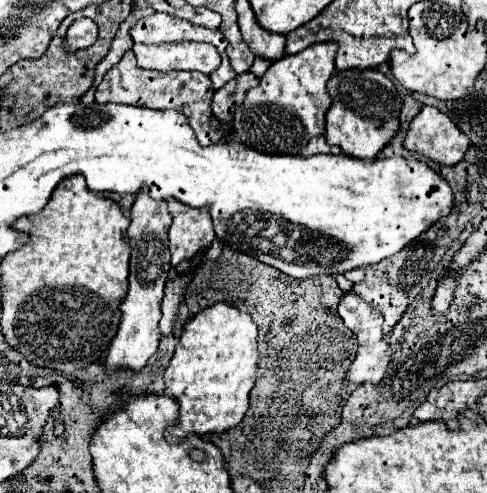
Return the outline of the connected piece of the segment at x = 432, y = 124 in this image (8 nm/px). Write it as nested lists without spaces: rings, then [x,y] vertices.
[[[424,106],[410,122],[404,148],[438,164],[454,166],[464,158],[468,142],[466,134],[444,112],[434,106]]]

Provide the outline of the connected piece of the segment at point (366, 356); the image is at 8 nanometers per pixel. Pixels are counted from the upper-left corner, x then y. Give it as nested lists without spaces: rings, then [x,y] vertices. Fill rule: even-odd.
[[[354,292],[342,296],[340,306],[338,306],[338,314],[344,320],[346,328],[350,328],[354,332],[354,336],[358,338],[358,354],[354,364],[350,366],[348,374],[346,374],[346,382],[354,382],[354,384],[380,384],[384,374],[386,374],[386,366],[390,362],[390,348],[388,342],[382,336],[382,314],[368,306],[364,300],[360,300]]]

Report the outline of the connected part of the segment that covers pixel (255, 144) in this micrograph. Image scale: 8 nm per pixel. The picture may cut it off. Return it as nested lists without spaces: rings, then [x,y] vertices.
[[[336,42],[312,44],[298,54],[288,54],[264,72],[260,84],[246,92],[244,102],[234,112],[234,132],[240,142],[264,154],[300,154],[314,136],[324,136],[326,112],[332,104],[326,82],[334,72]]]

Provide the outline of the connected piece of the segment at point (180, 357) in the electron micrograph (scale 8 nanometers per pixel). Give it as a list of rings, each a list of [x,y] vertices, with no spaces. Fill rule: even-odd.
[[[216,304],[200,310],[190,322],[186,322],[176,352],[170,360],[170,366],[164,372],[166,394],[174,396],[180,404],[180,420],[170,428],[170,440],[184,440],[190,432],[202,436],[210,432],[226,432],[236,426],[250,406],[250,390],[256,384],[258,372],[258,328],[254,320],[234,308],[232,304]]]

